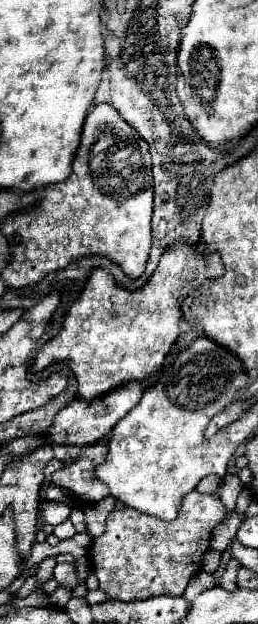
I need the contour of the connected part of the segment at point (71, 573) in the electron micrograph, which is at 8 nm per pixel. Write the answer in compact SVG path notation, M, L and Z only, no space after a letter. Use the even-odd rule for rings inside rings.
M57 564L55 566L55 580L59 582L59 586L65 586L67 590L73 590L77 586L77 570L75 564Z

